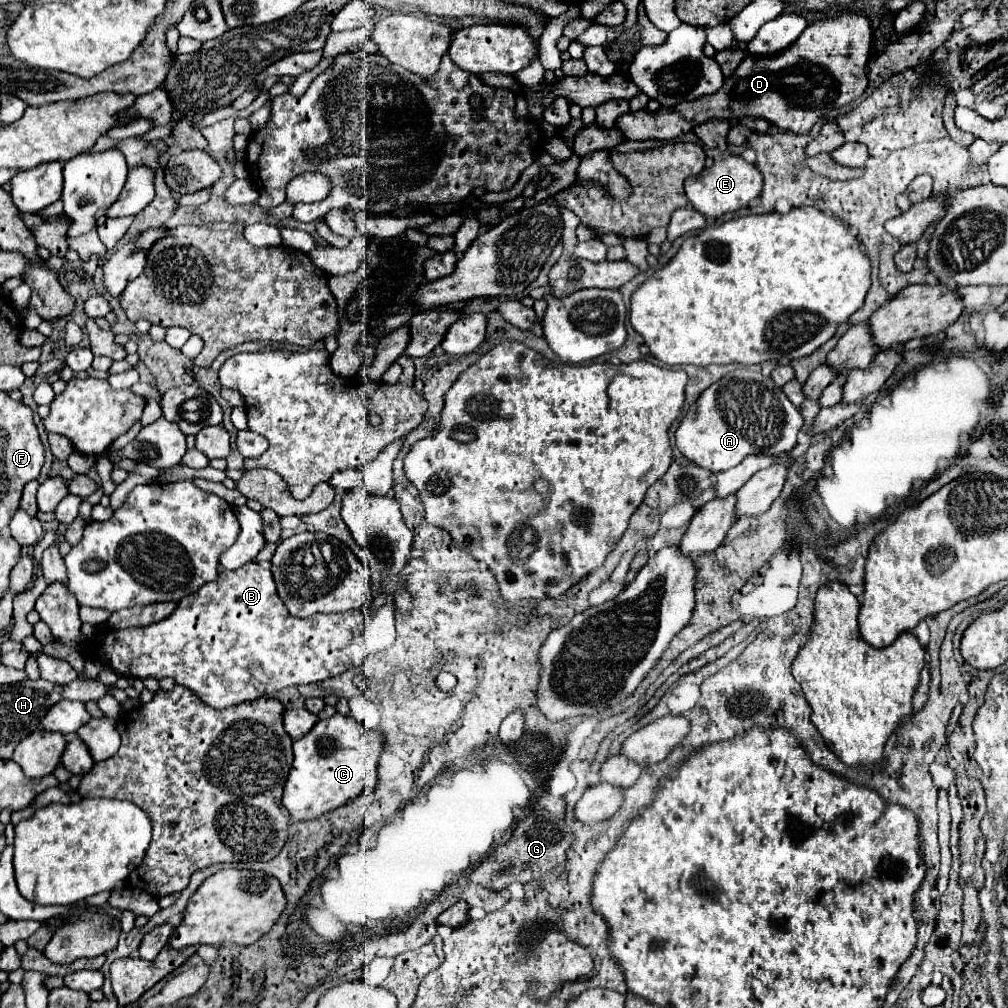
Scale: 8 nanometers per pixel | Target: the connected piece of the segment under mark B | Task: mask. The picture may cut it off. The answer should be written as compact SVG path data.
M250 561L246 565L242 565L240 569L236 571L222 571L218 575L216 581L212 583L206 583L204 587L200 587L196 593L184 597L176 611L164 619L164 621L158 621L154 623L152 627L142 627L142 629L124 629L124 631L106 631L104 635L96 635L94 641L88 641L88 645L84 643L82 647L82 653L84 657L94 657L98 659L98 647L100 647L100 655L106 659L106 663L110 663L120 675L132 675L132 677L156 677L156 679L162 679L162 677L172 677L176 683L192 689L206 705L210 707L216 707L216 709L224 709L224 707L230 707L230 705L236 705L236 703L244 703L244 701L256 701L264 695L270 695L274 691L280 691L284 687L292 687L292 685L302 685L302 683L318 683L318 681L324 681L324 679L330 679L330 677L336 677L336 675L342 675L344 671L352 669L352 667L360 667L362 661L364 661L364 651L366 649L372 649L372 651L382 651L382 649L388 649L392 643L394 643L394 611L390 607L390 603L386 603L384 607L372 611L370 615L364 615L362 611L344 611L344 613L336 613L336 615L312 615L312 617L294 617L290 615L290 611L284 607L282 599L278 597L276 593L276 585L274 585L274 579L272 579L272 573L264 567L260 567L256 561Z

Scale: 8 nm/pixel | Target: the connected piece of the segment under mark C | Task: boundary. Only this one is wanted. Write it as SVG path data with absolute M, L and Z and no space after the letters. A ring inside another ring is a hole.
M340 713L320 721L308 735L294 741L294 763L284 785L282 805L290 811L292 821L318 819L350 801L354 801L364 791L374 789L376 785L376 763L382 753L382 735L380 731L370 731L364 725L356 723L352 717L342 717Z

